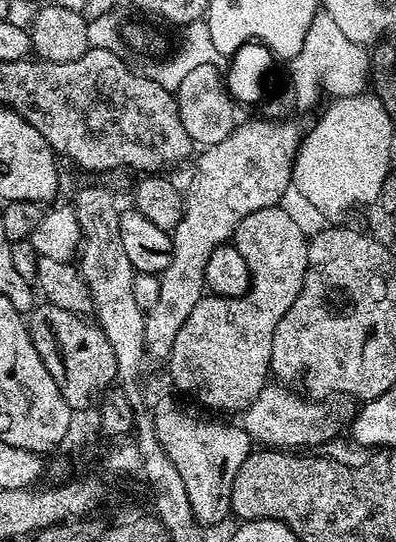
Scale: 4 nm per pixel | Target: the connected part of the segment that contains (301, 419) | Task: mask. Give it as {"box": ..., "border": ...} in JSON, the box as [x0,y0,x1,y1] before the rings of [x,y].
{"box":[243,385,337,449],"border":[[[285,385],[277,386],[264,387],[253,404],[245,408],[243,426],[250,440],[257,442],[258,439],[261,442],[258,444],[269,449],[317,449],[313,447],[336,437],[337,415],[325,404],[328,402],[314,401],[304,394],[296,395]]]}

